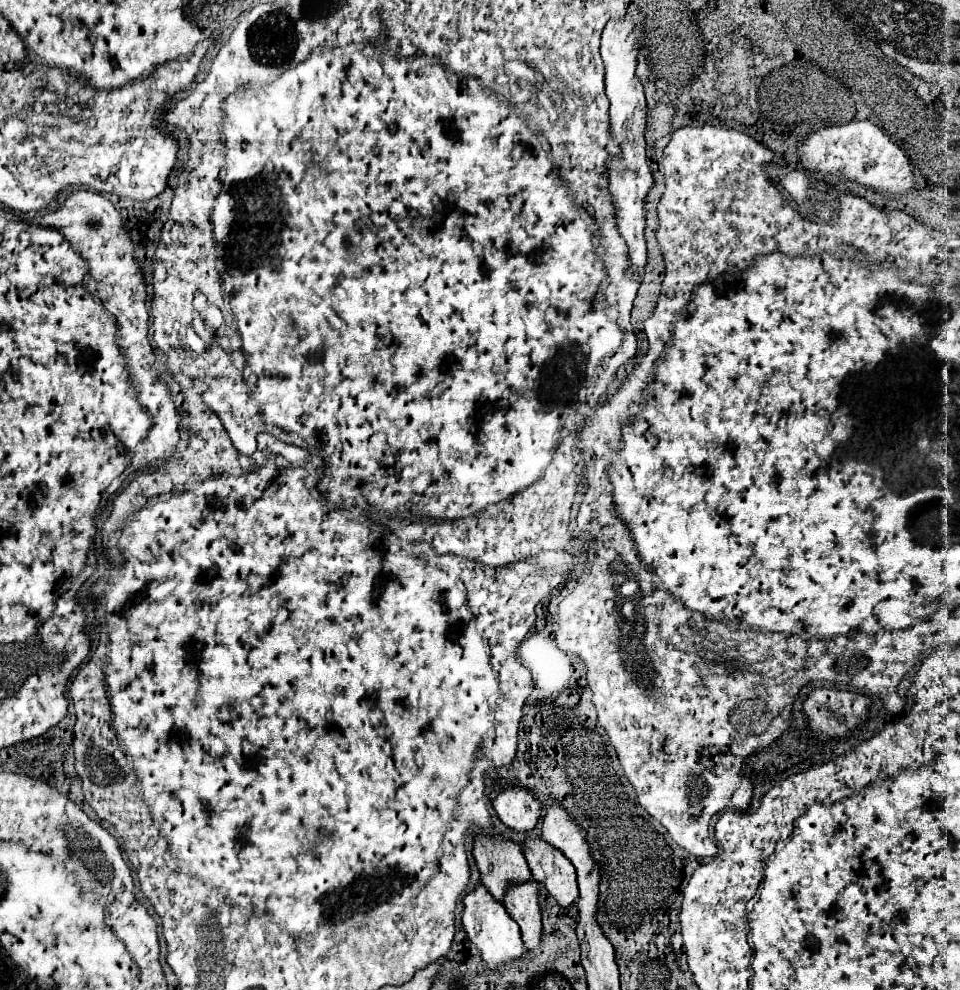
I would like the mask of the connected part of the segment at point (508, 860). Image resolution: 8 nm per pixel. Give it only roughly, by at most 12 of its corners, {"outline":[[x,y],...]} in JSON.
{"outline":[[475,837],[481,885],[499,903],[531,879],[521,847]]}

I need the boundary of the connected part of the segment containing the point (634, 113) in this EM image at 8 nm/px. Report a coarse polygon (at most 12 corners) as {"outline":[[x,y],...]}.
{"outline":[[629,15],[601,37],[615,225],[629,247],[627,277],[647,265],[643,199],[645,95]]}

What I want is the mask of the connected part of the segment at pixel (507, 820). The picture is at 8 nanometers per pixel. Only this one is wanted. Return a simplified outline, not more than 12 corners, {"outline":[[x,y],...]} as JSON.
{"outline":[[513,787],[493,799],[497,817],[517,833],[531,833],[541,805]]}

